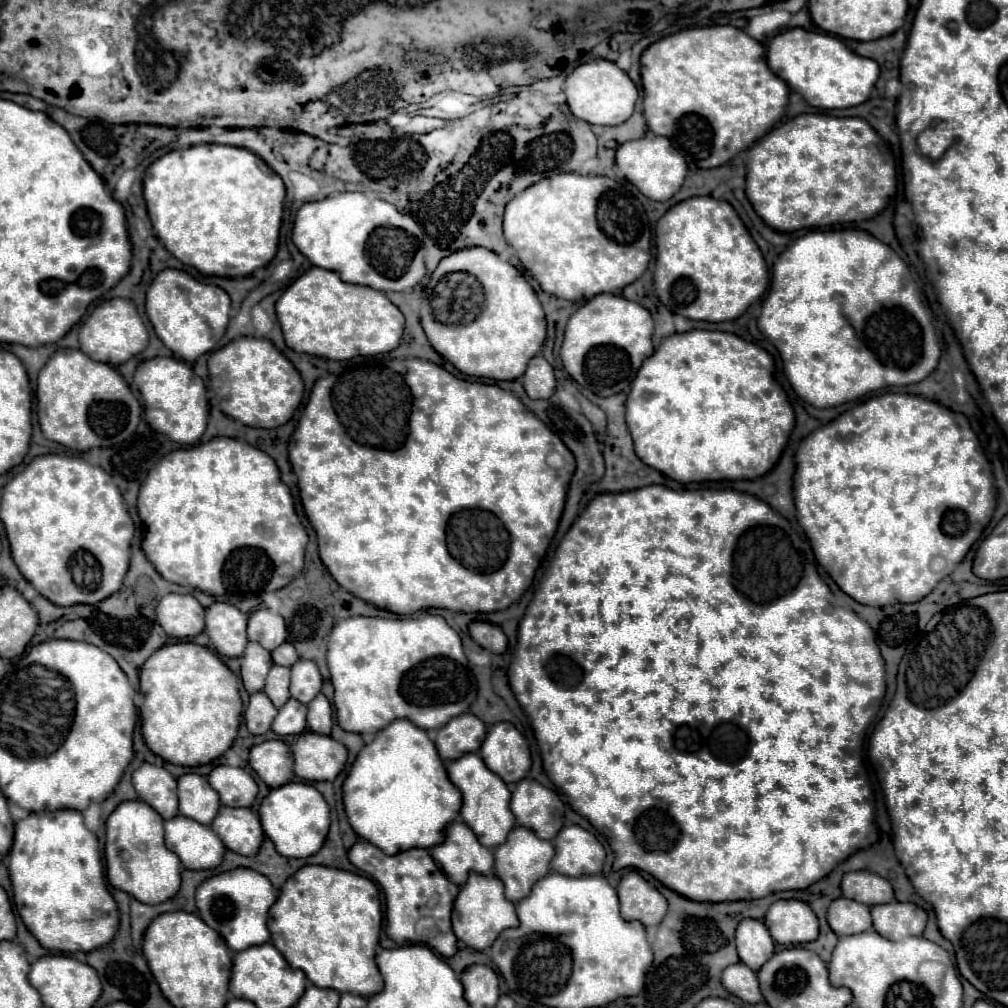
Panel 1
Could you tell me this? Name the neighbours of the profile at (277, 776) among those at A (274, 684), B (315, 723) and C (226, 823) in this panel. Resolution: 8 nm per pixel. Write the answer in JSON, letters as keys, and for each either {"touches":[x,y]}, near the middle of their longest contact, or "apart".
{"A":"apart","B":"apart","C":"apart"}

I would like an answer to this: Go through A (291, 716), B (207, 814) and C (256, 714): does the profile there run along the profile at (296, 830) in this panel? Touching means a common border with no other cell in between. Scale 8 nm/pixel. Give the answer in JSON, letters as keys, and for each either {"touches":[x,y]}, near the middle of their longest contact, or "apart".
{"A":"apart","B":"apart","C":"apart"}

